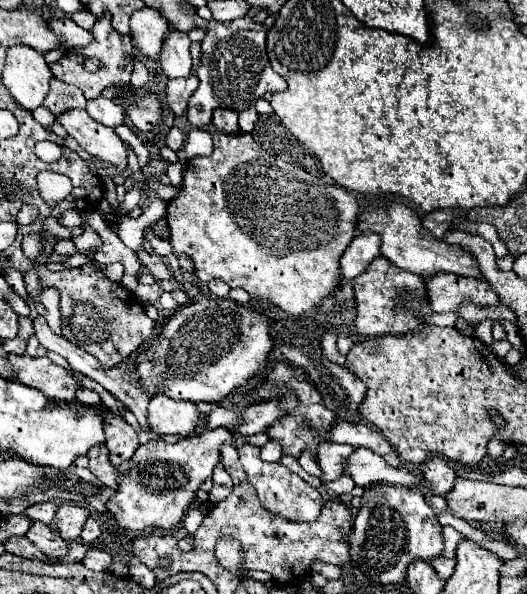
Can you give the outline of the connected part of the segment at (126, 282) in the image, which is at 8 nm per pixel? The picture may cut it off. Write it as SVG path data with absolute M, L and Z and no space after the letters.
M85 210L83 212L85 222L89 222L93 226L93 230L101 236L103 246L101 250L95 254L95 260L99 264L109 264L109 262L121 262L125 266L125 274L121 280L121 286L129 292L135 292L137 288L137 276L141 272L141 262L135 256L133 250L129 250L119 238L117 234L107 226L107 222L101 218L101 214L97 210Z

